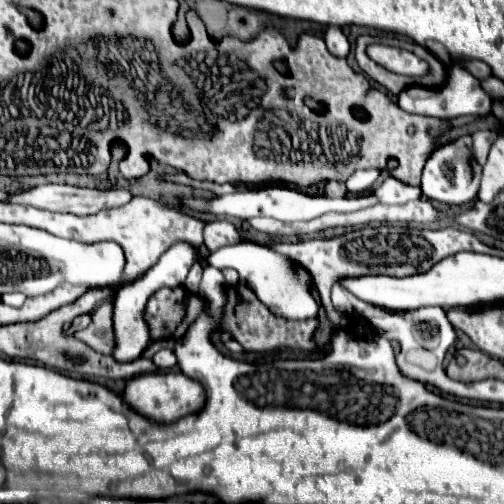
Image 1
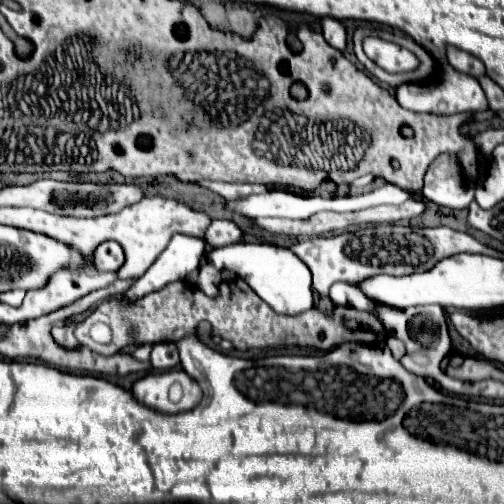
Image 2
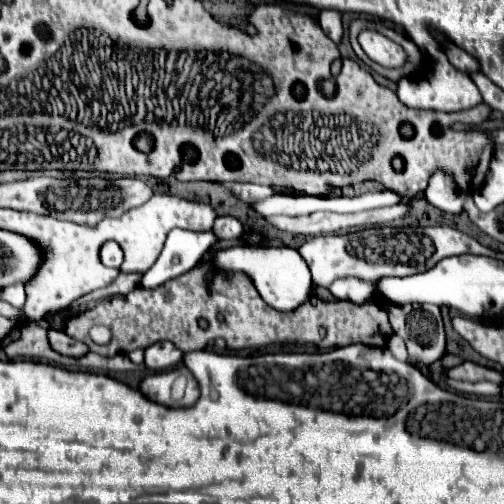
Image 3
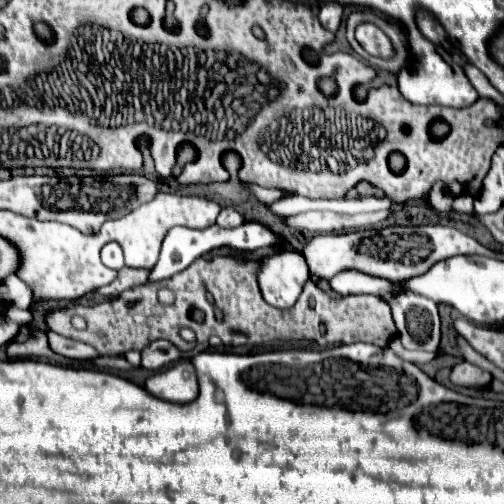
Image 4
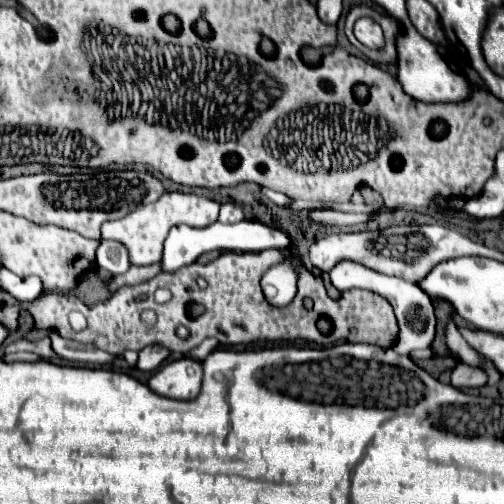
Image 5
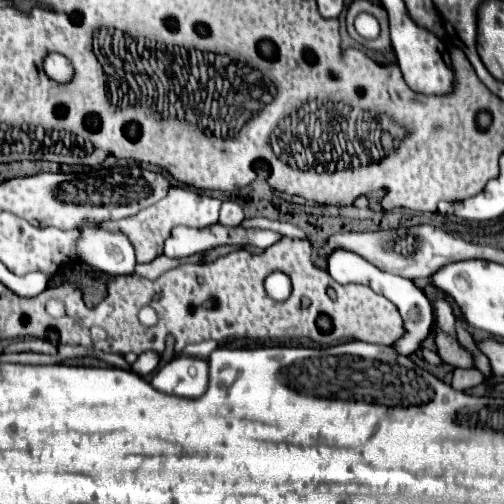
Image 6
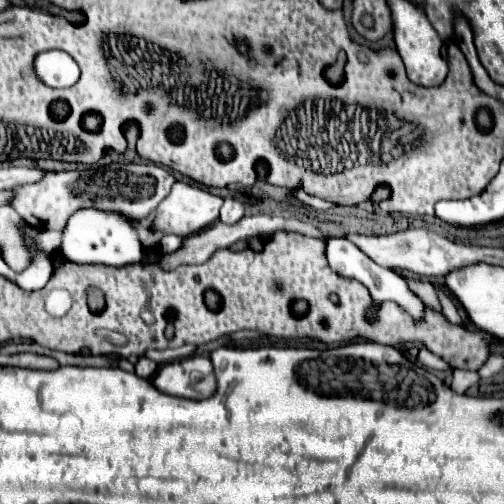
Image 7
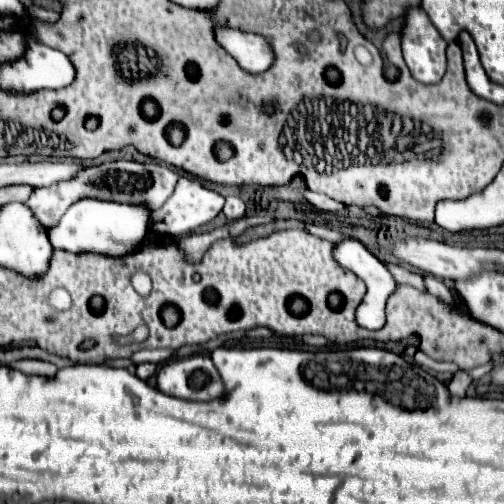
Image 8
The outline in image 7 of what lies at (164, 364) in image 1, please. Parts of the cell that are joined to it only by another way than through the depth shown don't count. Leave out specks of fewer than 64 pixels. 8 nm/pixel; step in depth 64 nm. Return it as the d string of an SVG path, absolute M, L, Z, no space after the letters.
M142 356L142 358L136 362L136 374L138 374L140 378L150 378L150 376L156 372L156 368L158 368L158 364L156 364L154 360L146 358L146 356Z

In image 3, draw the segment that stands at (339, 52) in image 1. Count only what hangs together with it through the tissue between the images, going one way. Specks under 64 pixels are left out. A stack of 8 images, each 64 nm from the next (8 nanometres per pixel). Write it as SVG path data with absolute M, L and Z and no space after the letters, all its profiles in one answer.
M320 12L320 26L322 26L324 34L332 42L340 44L344 30L342 30L342 22L340 22L340 14L338 12Z

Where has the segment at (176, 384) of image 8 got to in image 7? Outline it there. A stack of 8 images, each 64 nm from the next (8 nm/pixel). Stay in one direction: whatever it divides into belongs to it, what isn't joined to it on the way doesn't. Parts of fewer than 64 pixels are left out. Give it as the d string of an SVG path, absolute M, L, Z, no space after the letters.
M188 356L160 366L154 376L154 386L180 398L208 398L214 392L214 372L208 356Z

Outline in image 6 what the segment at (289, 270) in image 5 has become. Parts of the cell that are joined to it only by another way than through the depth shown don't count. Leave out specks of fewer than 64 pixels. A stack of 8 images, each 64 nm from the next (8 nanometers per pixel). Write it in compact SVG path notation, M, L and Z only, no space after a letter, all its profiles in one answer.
M280 270L272 272L272 276L268 276L264 280L264 288L266 288L268 296L272 300L276 300L276 302L284 302L292 294L292 282L290 282L290 278L284 272L280 272Z

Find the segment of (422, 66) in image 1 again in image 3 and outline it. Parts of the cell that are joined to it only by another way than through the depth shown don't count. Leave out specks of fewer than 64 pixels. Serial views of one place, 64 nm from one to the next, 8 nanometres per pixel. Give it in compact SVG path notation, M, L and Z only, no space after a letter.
M374 30L360 32L358 42L360 42L362 50L368 54L368 58L372 58L374 62L378 62L384 68L402 68L408 60L408 56L400 44L392 42L390 38L382 36Z

